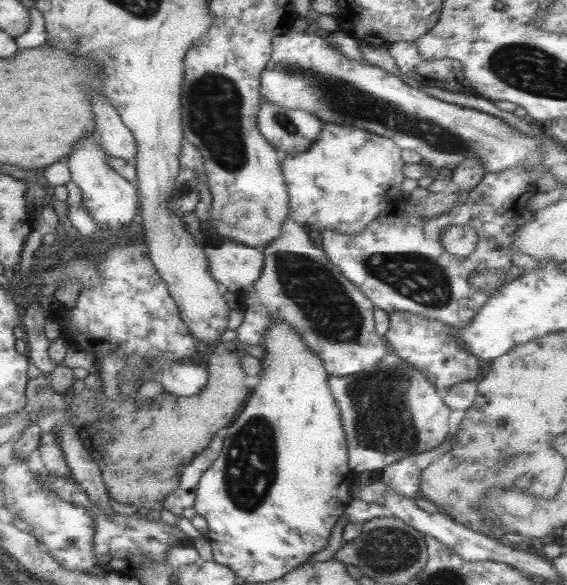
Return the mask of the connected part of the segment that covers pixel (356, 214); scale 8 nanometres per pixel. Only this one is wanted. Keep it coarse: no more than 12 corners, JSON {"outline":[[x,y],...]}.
{"outline":[[322,122],[282,154],[289,220],[356,235],[398,204],[389,138]]}

